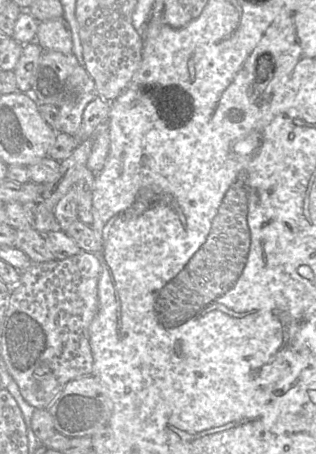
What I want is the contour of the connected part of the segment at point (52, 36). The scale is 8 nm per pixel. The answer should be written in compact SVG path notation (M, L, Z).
M64 17L39 22L35 41L43 51L72 53L71 30Z

